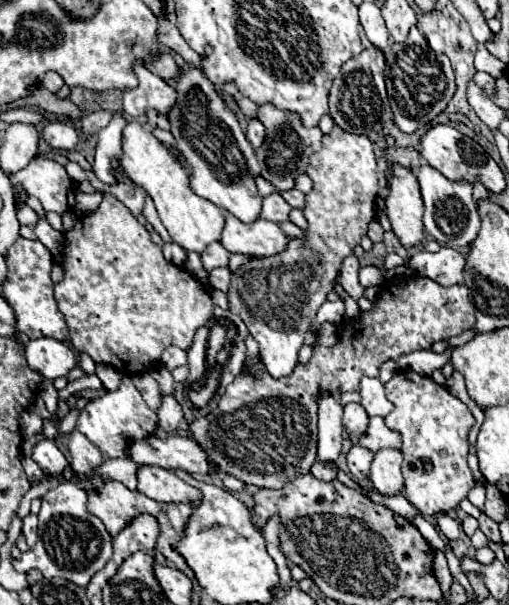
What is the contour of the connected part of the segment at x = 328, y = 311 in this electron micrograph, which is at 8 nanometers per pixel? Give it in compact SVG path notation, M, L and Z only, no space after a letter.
M336 299L336 301L326 301L316 315L316 323L334 323L340 321L344 317L344 301Z

